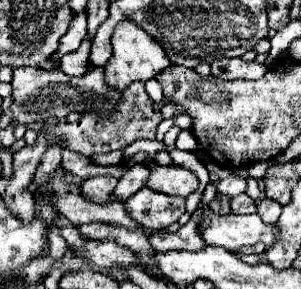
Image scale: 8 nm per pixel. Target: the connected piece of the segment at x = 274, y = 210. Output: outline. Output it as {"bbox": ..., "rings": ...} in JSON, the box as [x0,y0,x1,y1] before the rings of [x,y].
{"bbox":[257,198,281,224],"rings":[[[263,198],[263,200],[257,202],[257,214],[259,214],[265,222],[275,224],[275,222],[279,220],[279,216],[281,216],[281,204],[275,202],[275,200],[271,200],[271,198]]]}

